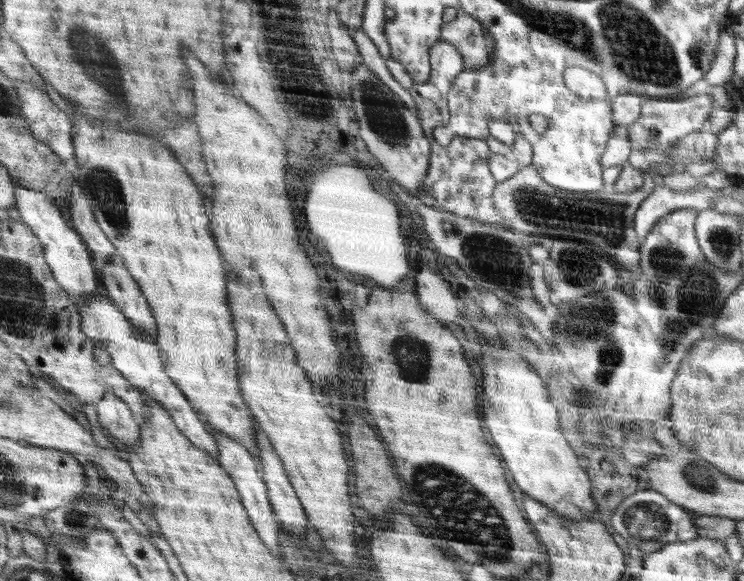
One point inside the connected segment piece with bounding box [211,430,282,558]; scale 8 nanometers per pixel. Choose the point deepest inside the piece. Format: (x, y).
(243, 468)

